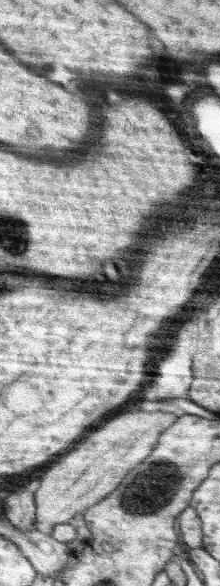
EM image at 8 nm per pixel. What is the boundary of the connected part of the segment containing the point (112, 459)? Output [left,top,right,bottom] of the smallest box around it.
[34,412,176,536]

